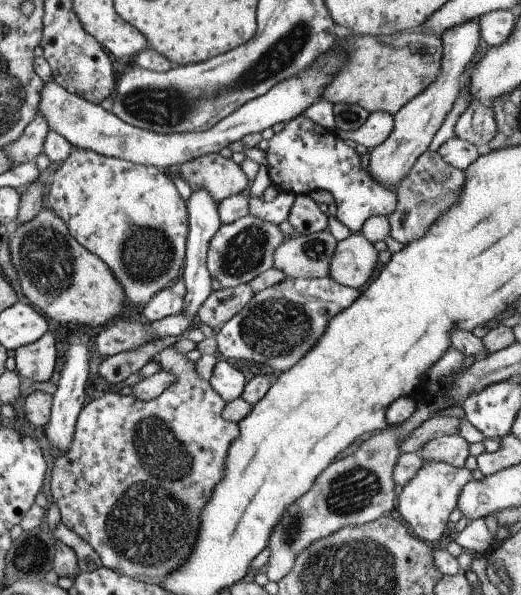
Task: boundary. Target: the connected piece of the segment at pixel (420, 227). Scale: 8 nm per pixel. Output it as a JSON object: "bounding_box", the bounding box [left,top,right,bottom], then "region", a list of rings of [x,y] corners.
{"bounding_box":[387,152,465,246],"region":[[[423,152],[405,178],[395,189],[395,210],[387,216],[389,222],[389,237],[405,246],[421,236],[425,236],[427,228],[452,205],[463,184],[465,172],[446,164],[437,152]]]}

